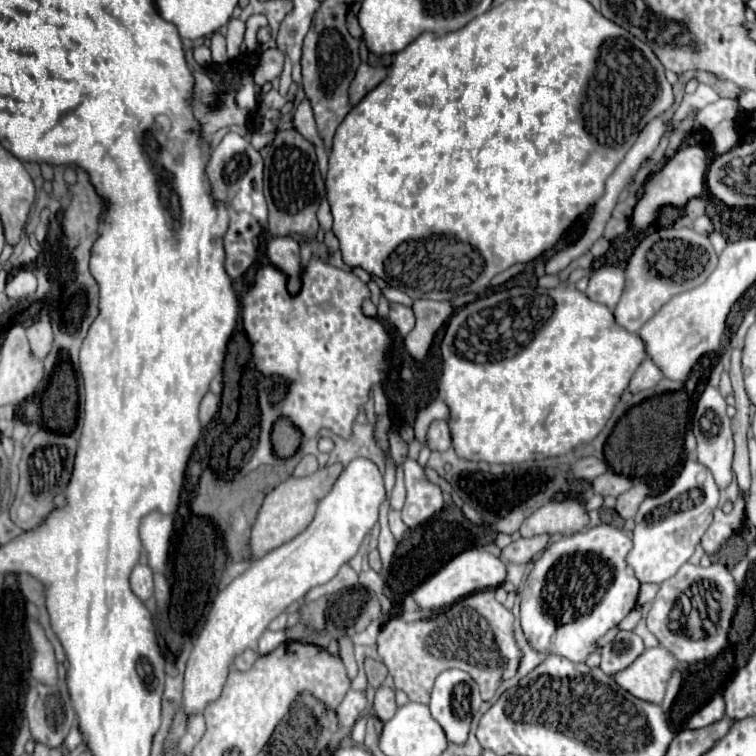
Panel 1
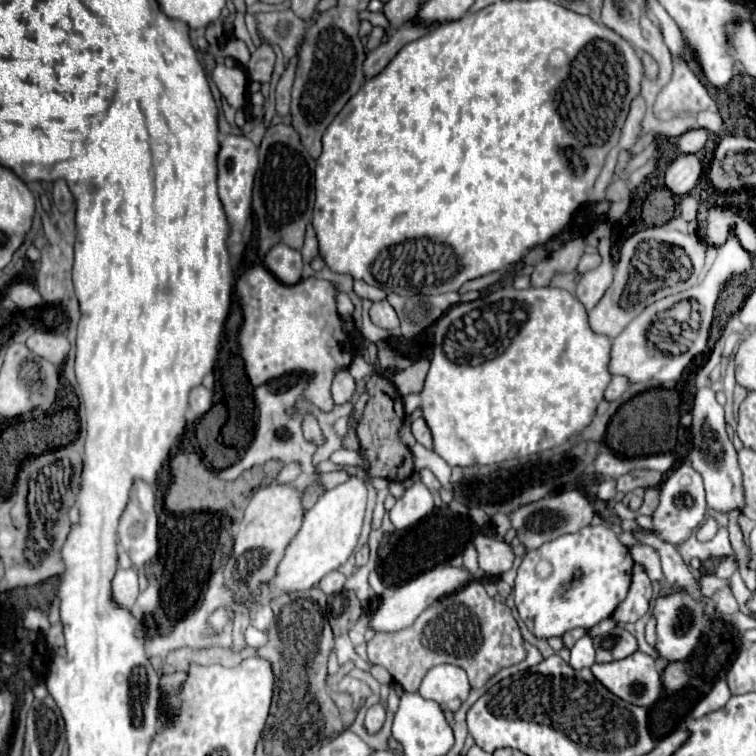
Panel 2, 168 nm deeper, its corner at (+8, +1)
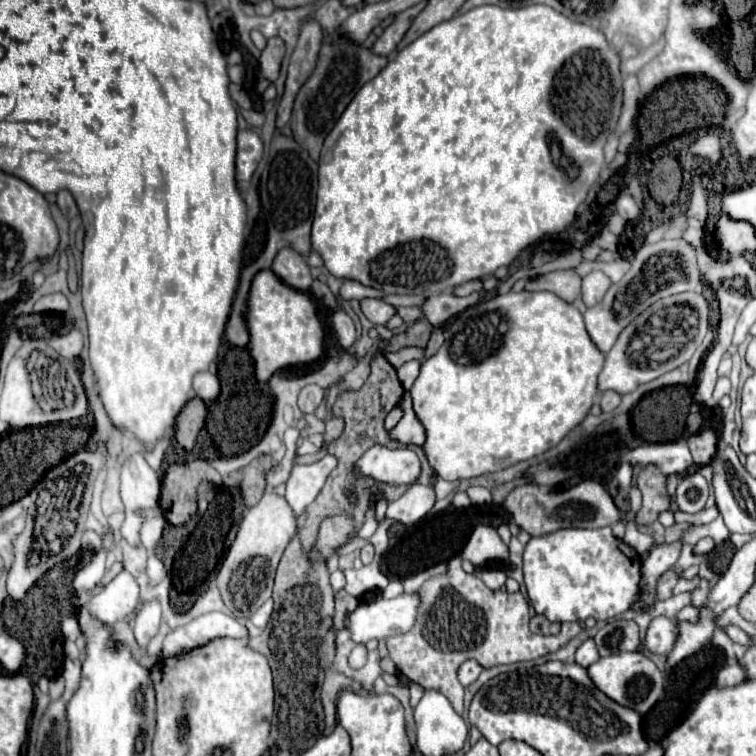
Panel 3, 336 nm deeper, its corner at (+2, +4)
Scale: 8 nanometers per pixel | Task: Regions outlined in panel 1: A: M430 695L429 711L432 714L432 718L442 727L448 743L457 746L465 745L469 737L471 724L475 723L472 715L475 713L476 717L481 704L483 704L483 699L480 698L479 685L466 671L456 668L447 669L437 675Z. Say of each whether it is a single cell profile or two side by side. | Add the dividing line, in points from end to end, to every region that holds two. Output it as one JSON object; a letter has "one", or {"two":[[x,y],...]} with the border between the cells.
{"A":"one"}

